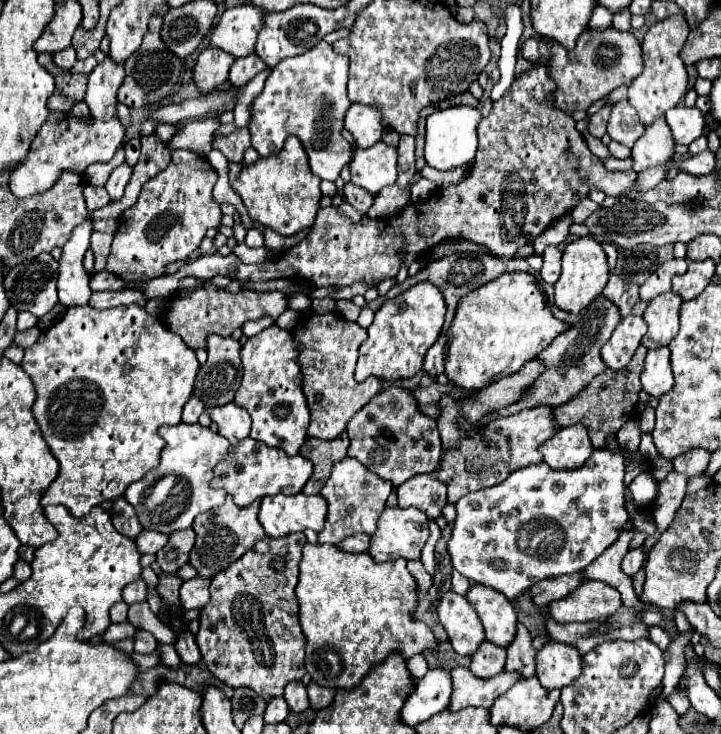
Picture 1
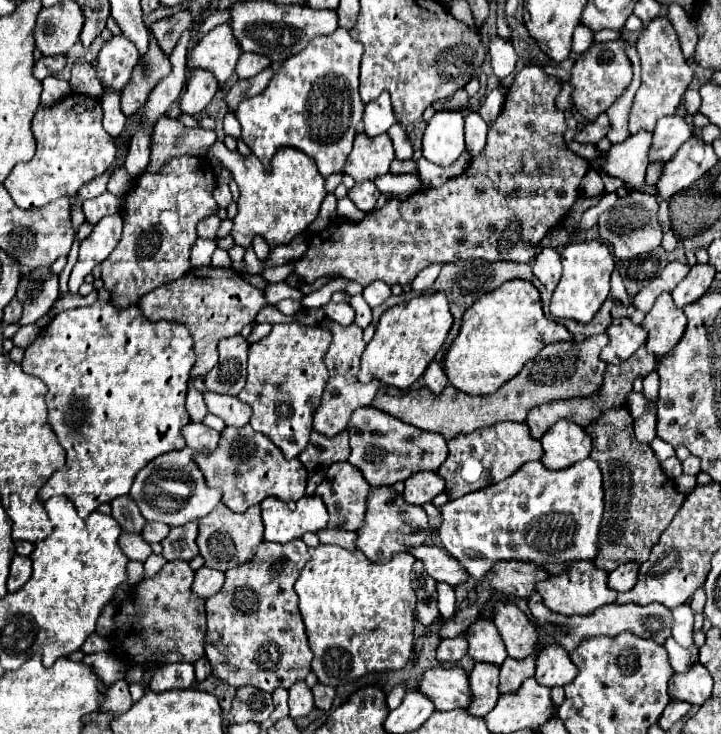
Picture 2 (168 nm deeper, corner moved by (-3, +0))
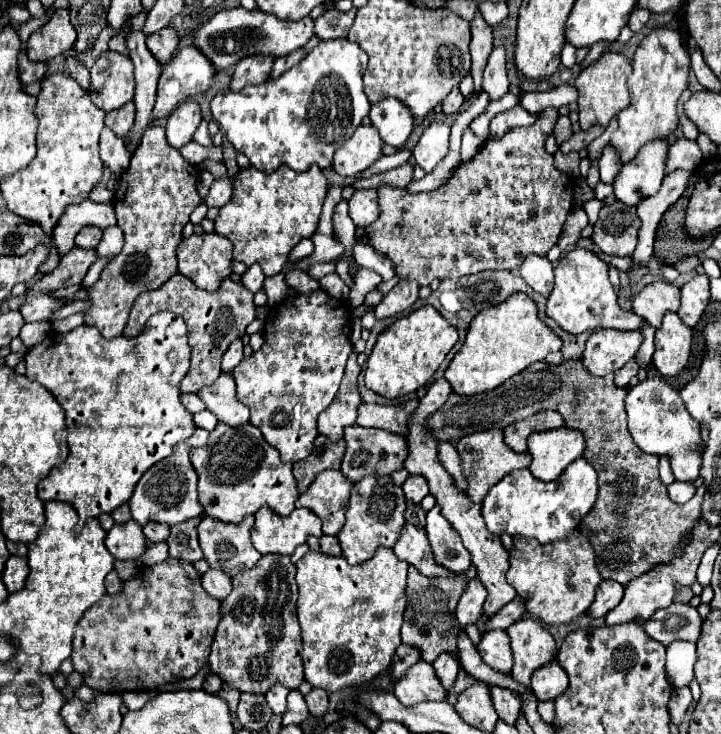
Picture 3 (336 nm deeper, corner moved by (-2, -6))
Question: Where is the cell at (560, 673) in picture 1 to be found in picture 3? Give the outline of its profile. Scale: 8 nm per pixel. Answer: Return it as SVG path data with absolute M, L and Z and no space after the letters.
M557 662L547 664L545 668L539 668L531 676L531 690L537 696L537 700L555 700L567 690L567 674L559 668Z

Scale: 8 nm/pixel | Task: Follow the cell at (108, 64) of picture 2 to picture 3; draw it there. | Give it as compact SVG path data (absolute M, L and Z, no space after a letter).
M105 52L91 68L91 86L89 96L93 104L105 112L117 110L133 100L135 94L135 78L131 58Z

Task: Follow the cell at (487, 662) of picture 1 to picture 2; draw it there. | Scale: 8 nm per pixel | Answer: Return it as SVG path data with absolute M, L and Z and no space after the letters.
M476 662L474 670L470 672L470 690L474 690L474 706L468 708L474 716L486 716L500 696L498 692L498 674L500 666Z

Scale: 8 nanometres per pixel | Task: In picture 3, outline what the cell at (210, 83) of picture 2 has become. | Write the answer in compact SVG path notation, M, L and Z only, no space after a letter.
M187 100L167 118L167 126L165 126L167 144L177 150L183 148L185 144L189 144L193 140L193 134L195 134L199 122L201 122L199 104L193 100Z

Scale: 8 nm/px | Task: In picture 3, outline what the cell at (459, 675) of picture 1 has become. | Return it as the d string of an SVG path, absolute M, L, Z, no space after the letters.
M425 660L415 662L407 674L395 682L395 696L401 704L419 704L421 700L441 700L445 702L445 690L437 680L433 666Z

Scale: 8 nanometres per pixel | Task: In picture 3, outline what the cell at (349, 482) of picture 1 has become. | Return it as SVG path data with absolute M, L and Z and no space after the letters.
M339 470L319 472L313 484L297 498L297 508L307 508L323 522L323 534L337 536L345 524L345 508L353 482L345 480Z

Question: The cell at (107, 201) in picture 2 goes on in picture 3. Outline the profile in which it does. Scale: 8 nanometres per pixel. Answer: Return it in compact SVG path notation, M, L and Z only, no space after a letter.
M85 226L81 232L75 236L75 246L77 248L95 248L101 240L101 228L95 226Z

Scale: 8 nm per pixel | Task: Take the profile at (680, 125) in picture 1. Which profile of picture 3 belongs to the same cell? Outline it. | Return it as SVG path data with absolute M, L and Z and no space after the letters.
M655 140L645 144L637 158L625 164L613 180L613 194L619 202L627 206L637 206L643 198L653 196L661 182L665 170L669 142Z

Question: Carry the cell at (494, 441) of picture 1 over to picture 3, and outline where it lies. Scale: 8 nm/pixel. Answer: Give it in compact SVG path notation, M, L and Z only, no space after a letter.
M499 428L463 436L463 438L459 440L459 444L457 444L457 452L459 452L461 460L463 460L465 476L467 476L467 480L469 480L467 496L469 496L475 504L481 504L483 498L487 496L489 488L495 486L503 476L511 474L513 470L519 470L519 468L527 468L527 466L529 466L529 454L517 454L517 452L513 452L513 450L503 442L503 436L501 436L501 430L499 430Z

